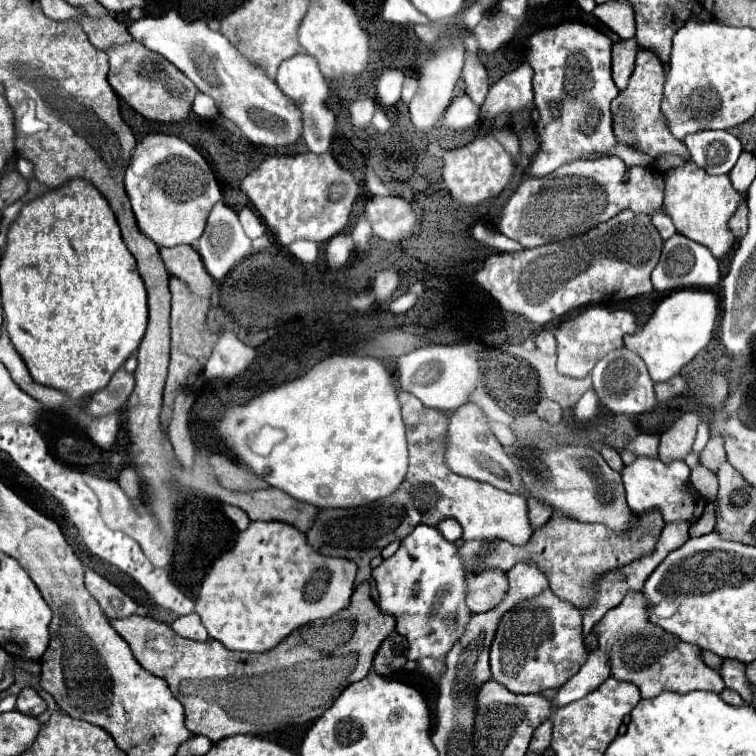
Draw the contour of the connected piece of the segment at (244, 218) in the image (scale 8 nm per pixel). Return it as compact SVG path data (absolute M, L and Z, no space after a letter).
M242 208L238 216L240 216L240 224L248 238L254 240L254 238L262 236L262 220L258 218L258 214L254 214L252 208Z

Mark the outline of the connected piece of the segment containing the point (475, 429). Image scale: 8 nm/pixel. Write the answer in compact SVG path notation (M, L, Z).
M468 402L468 404L460 406L460 410L454 410L450 414L446 462L448 462L448 468L454 470L456 474L462 474L462 476L468 476L468 478L474 478L474 480L482 480L482 482L488 482L488 484L492 484L492 486L496 486L500 490L524 496L528 500L530 522L532 522L534 530L540 528L542 524L546 524L552 518L552 508L528 494L528 490L524 486L524 480L520 478L520 468L514 462L514 456L506 454L504 446L492 434L490 422L488 422L488 418L486 418L486 414L484 414L484 410L480 406Z

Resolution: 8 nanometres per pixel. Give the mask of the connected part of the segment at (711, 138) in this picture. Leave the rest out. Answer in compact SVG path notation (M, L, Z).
M700 130L688 134L684 144L692 154L692 162L708 174L728 174L742 152L740 140L724 130Z

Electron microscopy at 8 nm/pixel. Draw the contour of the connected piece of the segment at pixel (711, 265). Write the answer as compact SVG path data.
M674 234L664 242L662 258L658 266L652 272L652 284L654 290L660 294L670 294L682 288L712 288L720 280L720 268L718 260L710 254L710 250L698 242L688 240L682 234Z

